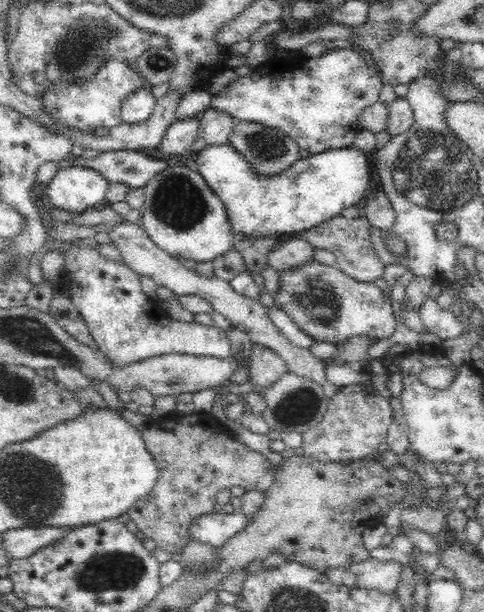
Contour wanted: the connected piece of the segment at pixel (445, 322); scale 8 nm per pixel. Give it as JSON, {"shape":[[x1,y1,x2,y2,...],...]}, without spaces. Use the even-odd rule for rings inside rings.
{"shape":[[428,297,417,312,427,330,444,342,467,332,462,318,455,316,450,309,441,308,436,299]]}

